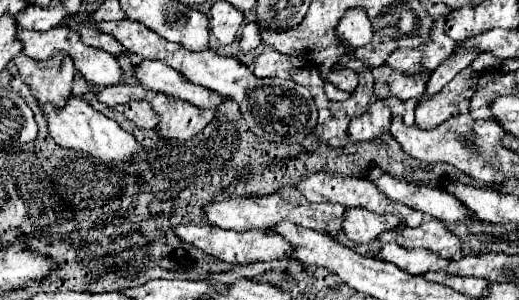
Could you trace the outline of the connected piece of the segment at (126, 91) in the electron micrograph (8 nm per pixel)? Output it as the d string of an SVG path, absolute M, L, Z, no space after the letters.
M113 85L113 87L105 87L103 91L97 93L97 99L107 105L107 107L115 107L119 103L127 103L131 99L143 99L145 89L141 85L131 87L131 85Z

